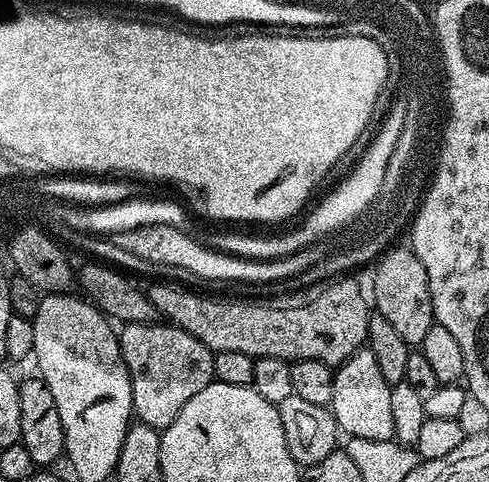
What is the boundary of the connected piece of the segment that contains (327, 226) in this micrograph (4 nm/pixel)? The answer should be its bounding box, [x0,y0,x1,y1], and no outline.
[297,97,406,248]

